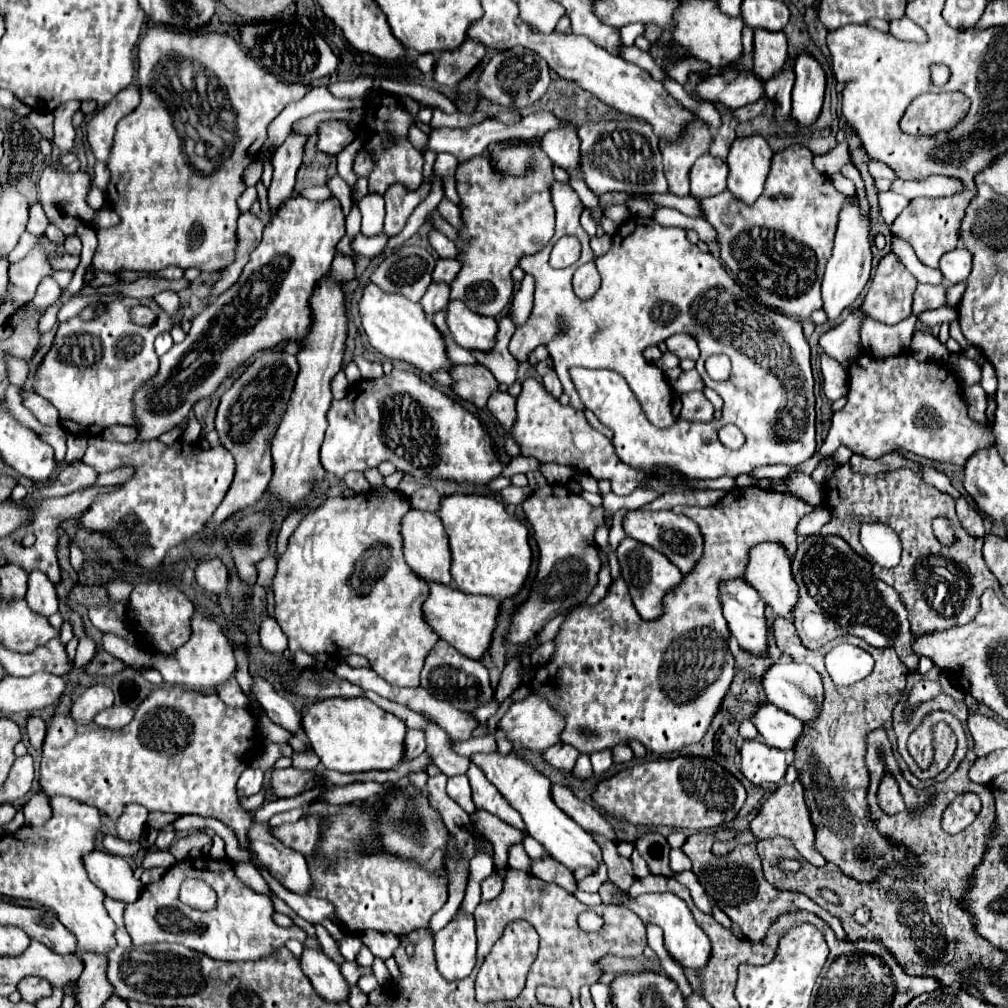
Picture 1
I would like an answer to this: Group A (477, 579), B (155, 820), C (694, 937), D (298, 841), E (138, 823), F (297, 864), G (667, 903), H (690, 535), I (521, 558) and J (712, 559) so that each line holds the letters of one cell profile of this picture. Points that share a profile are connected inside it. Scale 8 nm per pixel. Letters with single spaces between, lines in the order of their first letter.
A I
B
C G
D
E
F
H
J

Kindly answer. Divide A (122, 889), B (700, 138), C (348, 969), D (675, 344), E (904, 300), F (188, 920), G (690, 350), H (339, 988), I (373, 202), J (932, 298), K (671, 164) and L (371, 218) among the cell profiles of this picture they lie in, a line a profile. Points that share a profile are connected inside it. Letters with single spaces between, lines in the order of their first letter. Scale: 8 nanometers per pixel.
A
B K
C
D G
E
F
H
I L
J

